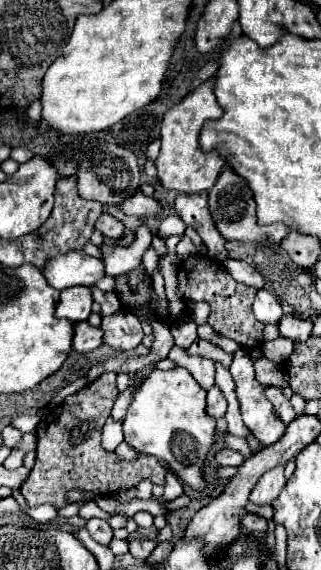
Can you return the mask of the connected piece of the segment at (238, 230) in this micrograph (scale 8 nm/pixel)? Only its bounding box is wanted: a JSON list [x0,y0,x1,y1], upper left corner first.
[209,168,289,242]

